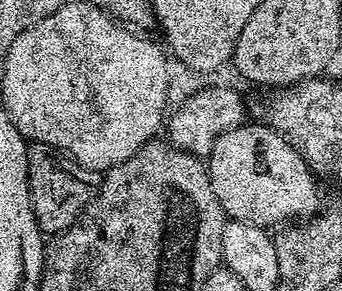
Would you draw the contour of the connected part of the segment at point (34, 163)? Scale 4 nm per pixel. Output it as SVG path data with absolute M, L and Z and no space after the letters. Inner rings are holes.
M31 143L30 195L34 201L34 217L43 233L61 234L78 221L96 195L96 180L90 169L83 168L69 156L50 148L47 144ZM94 180L95 184L94 184Z

